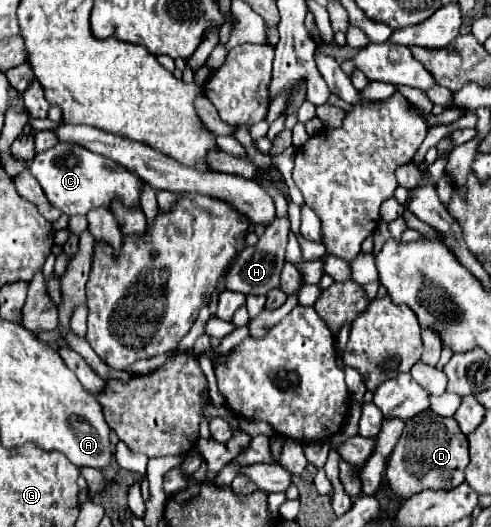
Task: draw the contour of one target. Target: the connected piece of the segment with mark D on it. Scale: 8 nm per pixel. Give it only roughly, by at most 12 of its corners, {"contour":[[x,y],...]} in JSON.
{"contour":[[431,410],[405,422],[387,482],[399,500],[465,482],[469,442]]}

